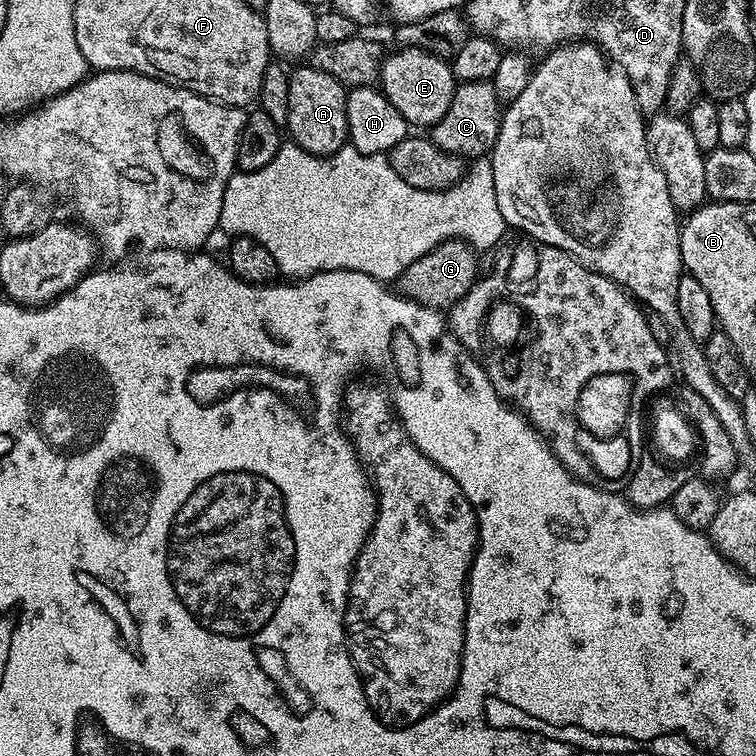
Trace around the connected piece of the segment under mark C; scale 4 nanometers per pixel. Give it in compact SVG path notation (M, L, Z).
M491 80L457 83L450 108L441 120L430 128L430 139L442 150L465 158L484 158L491 153L498 138L502 104Z

